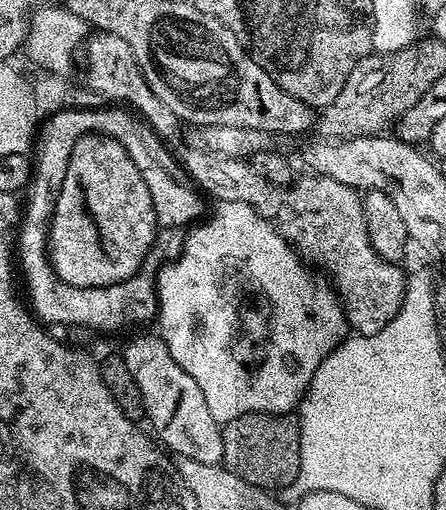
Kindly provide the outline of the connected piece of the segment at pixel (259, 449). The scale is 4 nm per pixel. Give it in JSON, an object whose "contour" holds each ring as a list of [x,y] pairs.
{"contour":[[[295,412],[238,415],[238,419],[223,422],[222,451],[224,468],[238,479],[246,479],[246,483],[265,491],[291,490],[302,463],[299,416]]]}

